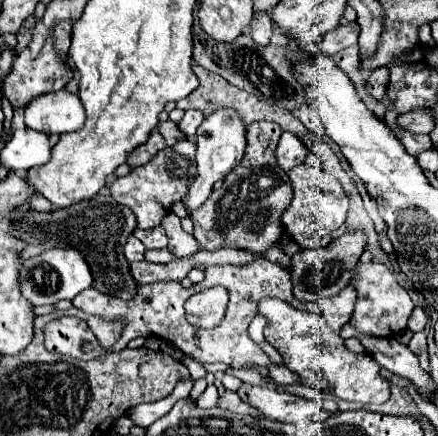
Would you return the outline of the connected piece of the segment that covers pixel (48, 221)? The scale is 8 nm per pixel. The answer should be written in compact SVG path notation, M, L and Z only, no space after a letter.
M100 191L96 197L80 201L72 207L54 209L52 213L30 211L22 219L18 217L18 223L16 223L16 235L30 245L42 243L46 249L56 245L78 247L86 255L86 261L90 261L90 269L94 271L94 289L124 301L132 299L138 289L138 285L134 283L130 275L128 261L122 255L126 237L134 229L136 229L136 215L132 213L132 209L116 203L108 191Z

